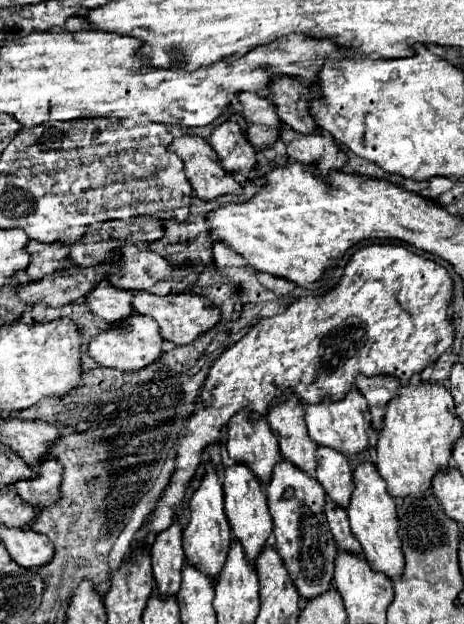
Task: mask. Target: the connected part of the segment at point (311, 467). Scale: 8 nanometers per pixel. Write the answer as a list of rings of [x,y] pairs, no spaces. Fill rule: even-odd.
[[[292,396],[290,400],[270,408],[266,420],[272,432],[280,438],[282,456],[288,462],[296,464],[308,476],[314,476],[318,444],[314,444],[308,436],[306,422],[304,422],[304,410],[306,408],[298,402],[298,398]]]

